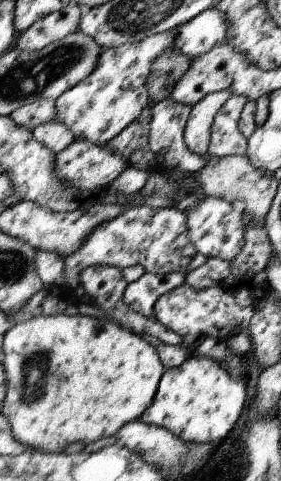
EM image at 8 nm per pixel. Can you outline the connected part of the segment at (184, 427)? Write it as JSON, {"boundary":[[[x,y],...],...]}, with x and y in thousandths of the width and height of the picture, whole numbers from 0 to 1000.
{"boundary":[[[683,742],[648,759],[594,767],[566,792],[566,802],[534,846],[495,867],[520,884],[552,884],[598,896],[655,917],[701,923],[762,923],[790,917],[833,892],[875,842],[875,798],[868,788],[836,790],[779,751],[758,744]]]}

